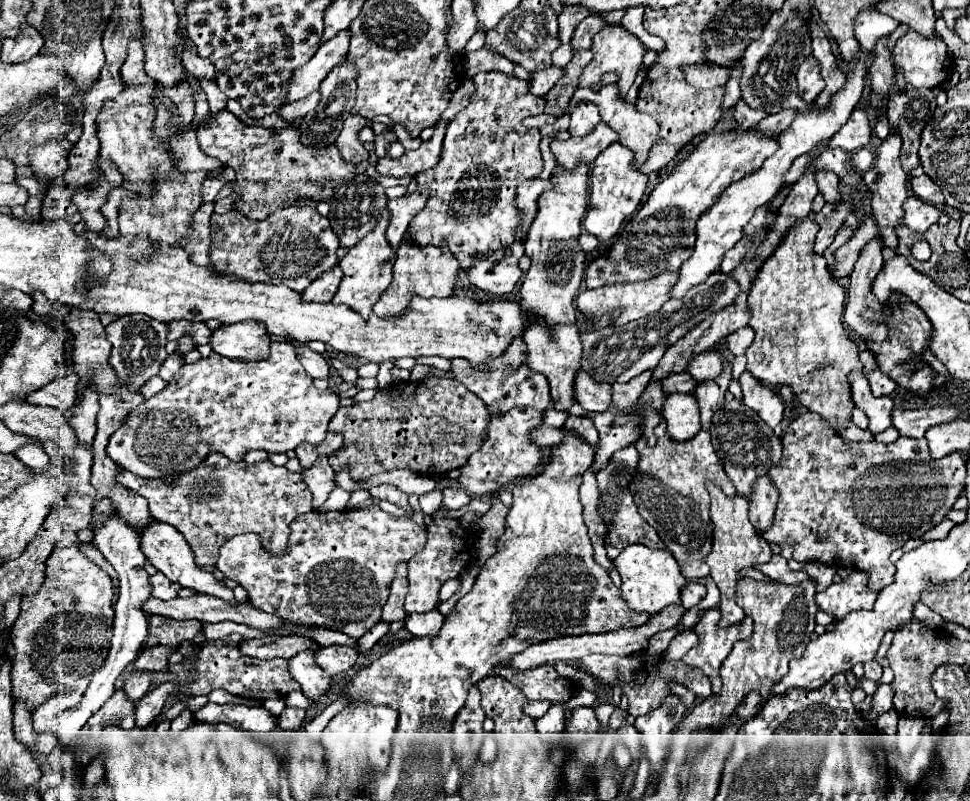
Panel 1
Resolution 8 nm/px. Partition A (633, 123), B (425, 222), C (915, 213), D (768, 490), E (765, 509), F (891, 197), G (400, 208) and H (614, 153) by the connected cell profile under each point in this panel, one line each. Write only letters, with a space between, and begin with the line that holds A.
A
B
C
D E
F
G
H

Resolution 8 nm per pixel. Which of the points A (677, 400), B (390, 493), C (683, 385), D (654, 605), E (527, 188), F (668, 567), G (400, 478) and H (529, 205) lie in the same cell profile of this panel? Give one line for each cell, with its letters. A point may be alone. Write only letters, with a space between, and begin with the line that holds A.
A
B
C
D F
E H
G

